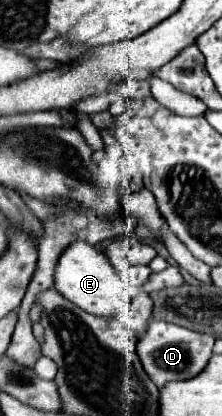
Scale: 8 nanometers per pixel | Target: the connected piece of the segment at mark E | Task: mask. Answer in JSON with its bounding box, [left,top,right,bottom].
[56,242,130,318]

